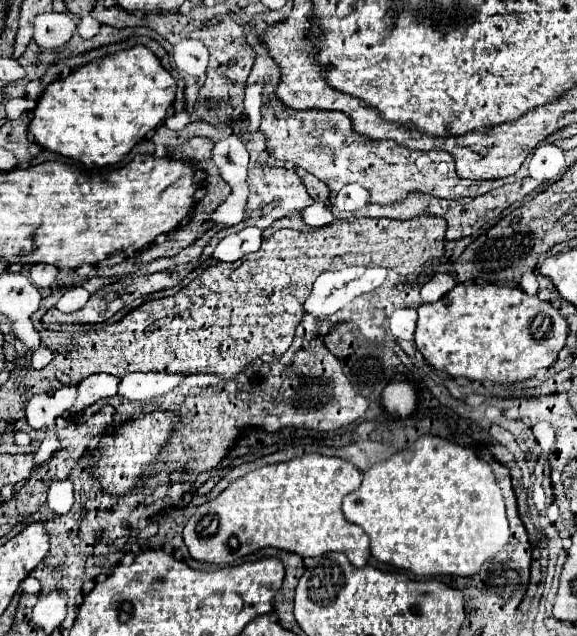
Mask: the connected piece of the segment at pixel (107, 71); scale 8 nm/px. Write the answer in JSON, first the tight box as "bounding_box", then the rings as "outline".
{"bounding_box":[29,45,177,169],"outline":[[[143,45],[119,51],[75,69],[67,79],[51,83],[41,95],[29,125],[35,141],[89,169],[119,163],[155,129],[175,101],[177,83],[159,59]]]}

